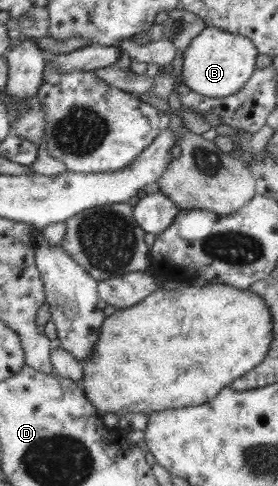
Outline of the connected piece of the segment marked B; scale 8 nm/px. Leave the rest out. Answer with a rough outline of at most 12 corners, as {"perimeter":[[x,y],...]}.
{"perimeter":[[206,26],[185,49],[182,81],[236,93],[255,71],[248,37]]}

